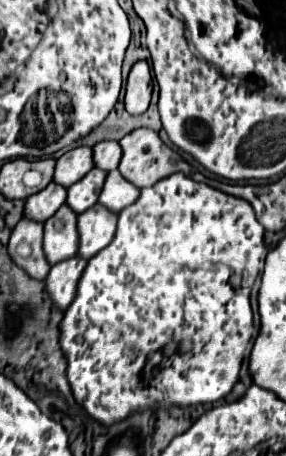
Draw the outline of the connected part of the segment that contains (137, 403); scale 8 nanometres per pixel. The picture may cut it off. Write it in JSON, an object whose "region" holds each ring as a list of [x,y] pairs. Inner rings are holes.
{"region":[[[174,173],[158,181],[158,185],[142,189],[140,199],[118,213],[118,229],[114,241],[88,261],[88,267],[84,269],[82,279],[78,283],[78,295],[74,303],[66,309],[66,315],[60,323],[60,345],[68,359],[66,375],[72,385],[76,403],[82,405],[96,421],[112,425],[116,421],[122,421],[130,411],[144,409],[149,402],[163,402],[166,408],[169,408],[174,405],[181,407],[214,403],[226,397],[232,391],[234,383],[238,381],[242,357],[252,337],[250,294],[252,285],[255,285],[264,268],[265,258],[262,257],[265,255],[265,248],[264,229],[254,217],[254,209],[250,209],[250,203],[242,201],[240,197],[226,195],[214,187],[208,187],[206,183],[196,183],[184,173]],[[230,329],[238,329],[238,335],[226,335],[230,333]]]}

